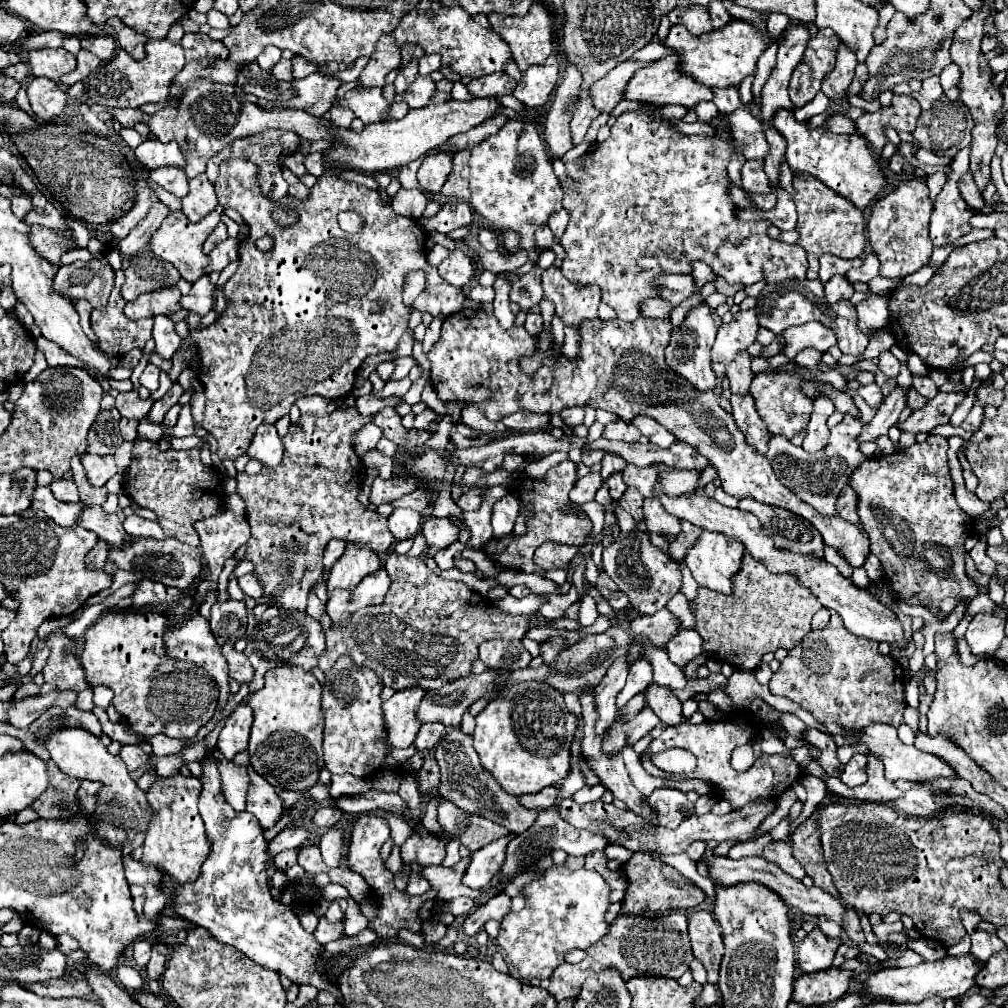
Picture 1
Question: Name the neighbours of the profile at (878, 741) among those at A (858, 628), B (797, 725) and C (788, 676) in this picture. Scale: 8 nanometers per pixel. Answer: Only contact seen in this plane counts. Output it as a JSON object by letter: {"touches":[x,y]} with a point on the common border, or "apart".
{"A":"apart","B":"apart","C":{"touches":[870,724]}}

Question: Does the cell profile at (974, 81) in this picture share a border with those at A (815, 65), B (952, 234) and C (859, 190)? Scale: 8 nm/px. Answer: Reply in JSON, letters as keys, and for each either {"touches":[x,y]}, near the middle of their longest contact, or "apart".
{"A":"apart","B":{"touches":[968,157]},"C":"apart"}

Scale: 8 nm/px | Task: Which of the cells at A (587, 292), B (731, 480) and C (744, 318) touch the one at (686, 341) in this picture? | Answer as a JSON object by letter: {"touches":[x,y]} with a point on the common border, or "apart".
{"A":"apart","B":{"touches":[680,374]},"C":{"touches":[710,357]}}

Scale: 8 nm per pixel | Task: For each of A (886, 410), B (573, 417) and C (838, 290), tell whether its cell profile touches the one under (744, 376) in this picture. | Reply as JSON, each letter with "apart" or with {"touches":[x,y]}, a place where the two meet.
{"A":"apart","B":"apart","C":"apart"}

